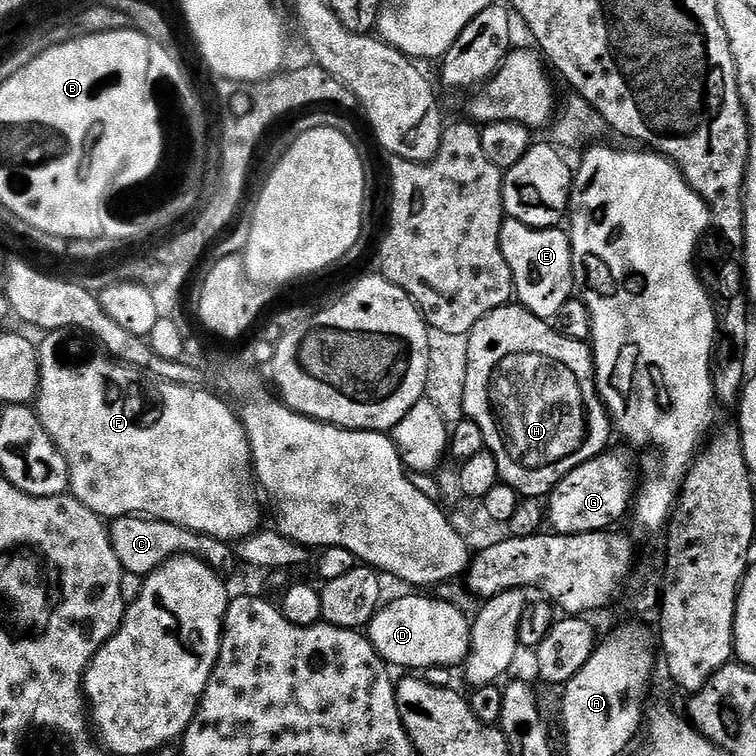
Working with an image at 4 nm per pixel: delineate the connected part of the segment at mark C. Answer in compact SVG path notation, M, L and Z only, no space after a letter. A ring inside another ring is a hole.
M117 516L111 521L112 545L114 554L118 554L118 562L125 573L132 572L139 578L147 578L157 568L185 554L203 558L207 563L216 566L223 558L224 552L221 541L213 540L211 536L201 536L188 528L179 528L165 520L150 520L143 516Z

